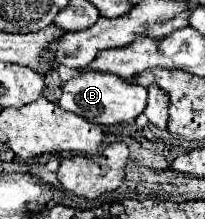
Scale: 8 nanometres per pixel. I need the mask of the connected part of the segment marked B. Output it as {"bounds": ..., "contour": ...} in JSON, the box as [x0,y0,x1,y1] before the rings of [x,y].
{"bounds":[58,71,148,125],"contour":[[[94,71],[76,75],[62,87],[62,91],[64,93],[58,105],[96,125],[116,125],[116,123],[134,121],[144,111],[148,99],[148,91],[144,87],[132,85],[110,73],[94,73]]]}

